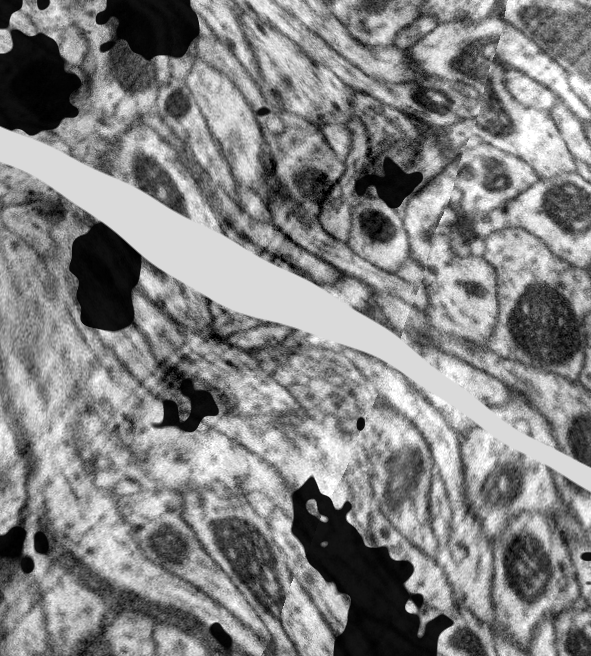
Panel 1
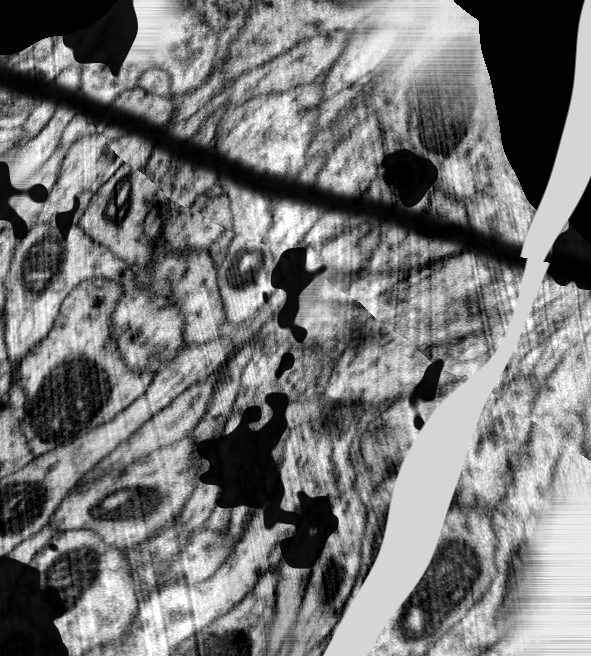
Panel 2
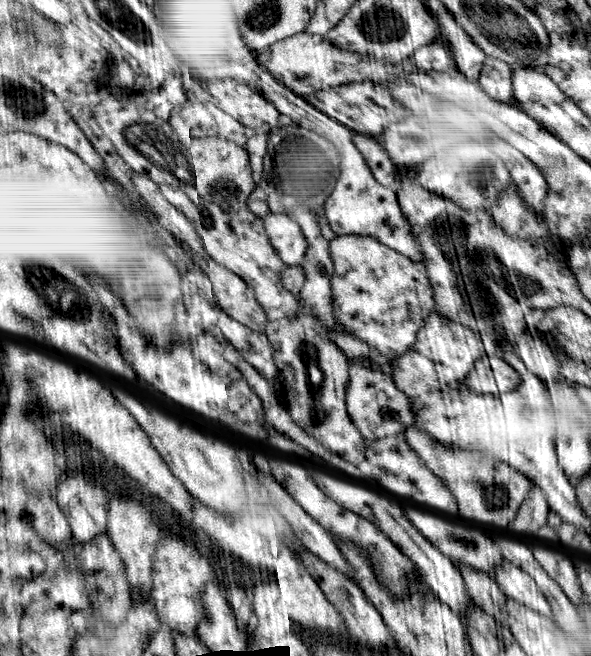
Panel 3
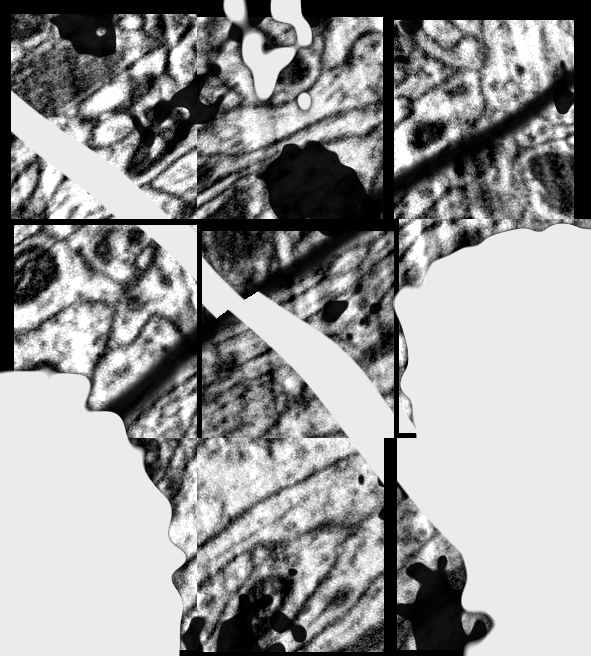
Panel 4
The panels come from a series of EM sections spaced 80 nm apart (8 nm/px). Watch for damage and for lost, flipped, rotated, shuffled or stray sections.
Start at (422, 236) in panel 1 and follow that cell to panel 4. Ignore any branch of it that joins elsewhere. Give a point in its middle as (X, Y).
(171, 287)

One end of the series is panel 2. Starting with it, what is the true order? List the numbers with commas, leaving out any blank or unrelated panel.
2, 1, 4, 3

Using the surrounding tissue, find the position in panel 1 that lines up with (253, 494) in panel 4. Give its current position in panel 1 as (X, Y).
(265, 452)

